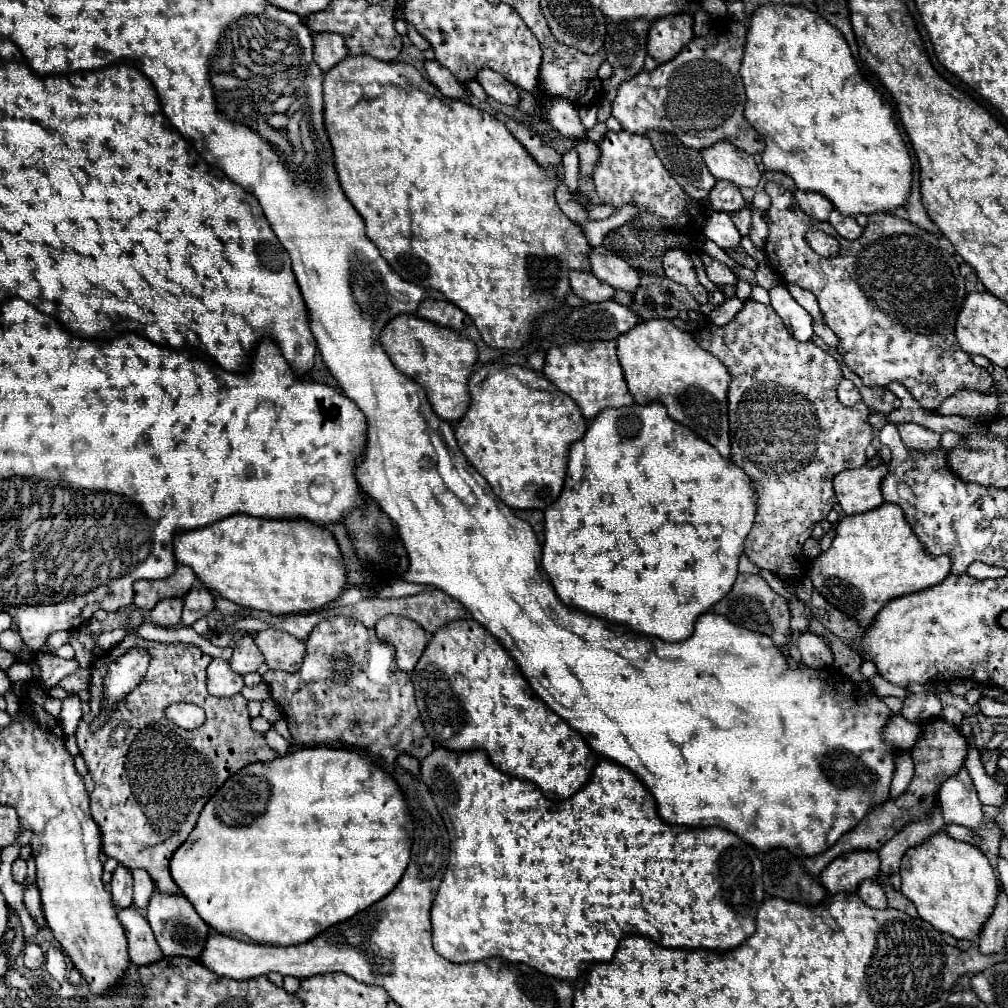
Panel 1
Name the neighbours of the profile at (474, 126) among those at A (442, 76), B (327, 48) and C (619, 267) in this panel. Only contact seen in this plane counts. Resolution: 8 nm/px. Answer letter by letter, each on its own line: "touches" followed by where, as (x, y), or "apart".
A: touches (440, 90)
B: touches (335, 63)
C: touches (588, 260)

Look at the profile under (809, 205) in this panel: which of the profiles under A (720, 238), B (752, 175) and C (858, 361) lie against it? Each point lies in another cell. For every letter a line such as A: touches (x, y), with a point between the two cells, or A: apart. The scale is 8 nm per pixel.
A: apart
B: apart
C: touches (806, 213)

